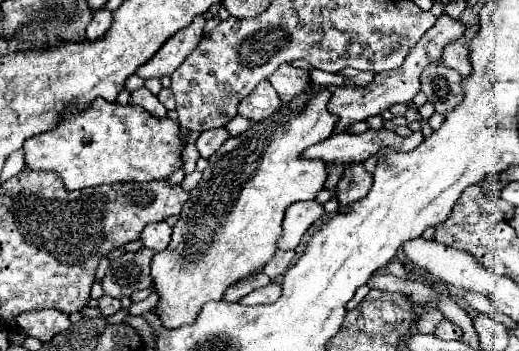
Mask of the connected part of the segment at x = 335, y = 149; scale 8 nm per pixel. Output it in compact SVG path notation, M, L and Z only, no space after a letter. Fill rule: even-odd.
M367 130L363 134L333 134L331 138L305 150L305 158L319 158L327 164L359 164L369 156L375 156L379 150L393 146L397 152L411 152L423 142L423 132L411 132L409 136L399 136L393 130Z

